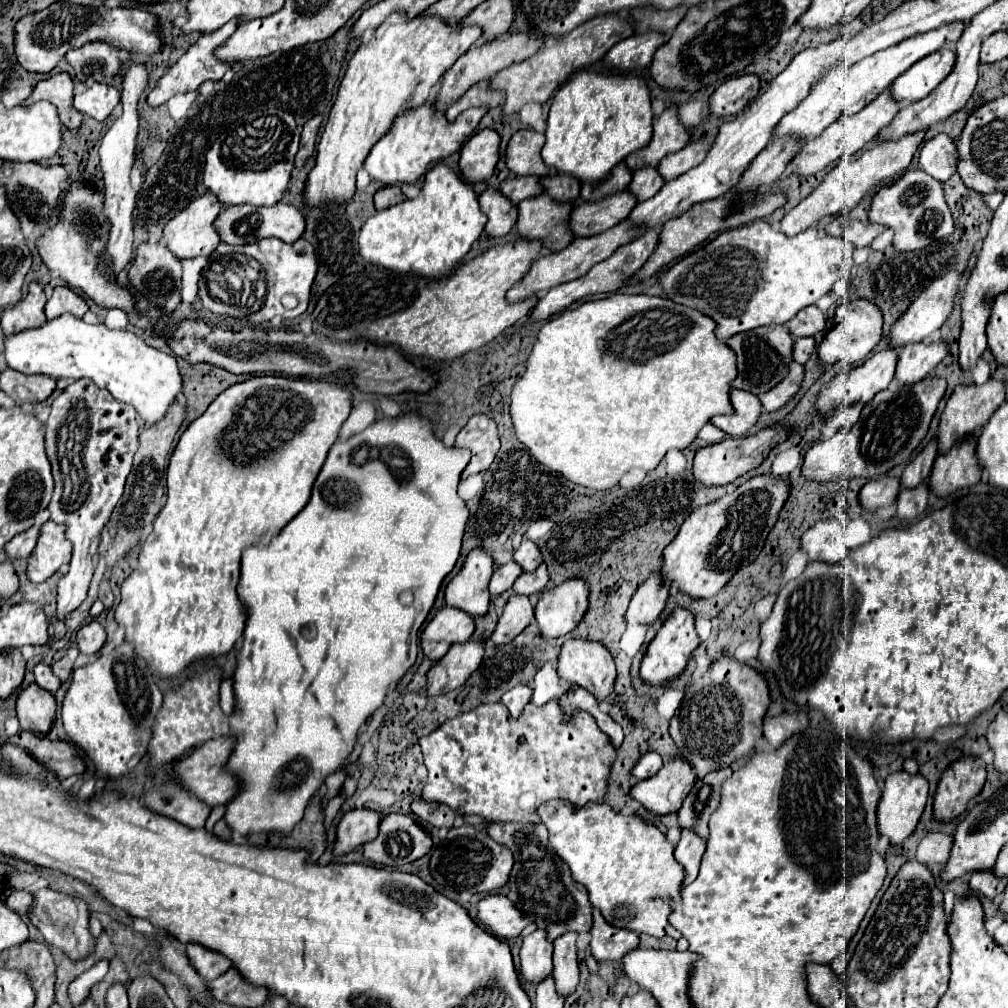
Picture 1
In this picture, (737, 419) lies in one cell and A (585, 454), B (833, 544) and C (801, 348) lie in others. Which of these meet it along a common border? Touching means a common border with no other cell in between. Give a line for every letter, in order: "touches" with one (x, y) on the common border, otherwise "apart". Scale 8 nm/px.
A: touches (725, 414)
B: apart
C: apart

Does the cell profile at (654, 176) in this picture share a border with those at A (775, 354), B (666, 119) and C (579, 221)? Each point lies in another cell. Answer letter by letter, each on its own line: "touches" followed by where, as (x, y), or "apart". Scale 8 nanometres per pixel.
A: apart
B: touches (644, 166)
C: touches (633, 195)

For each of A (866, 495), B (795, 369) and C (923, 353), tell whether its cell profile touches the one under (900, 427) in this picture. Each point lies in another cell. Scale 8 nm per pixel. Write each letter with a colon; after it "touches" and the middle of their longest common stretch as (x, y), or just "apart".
A: touches (878, 477)
B: apart
C: touches (913, 382)

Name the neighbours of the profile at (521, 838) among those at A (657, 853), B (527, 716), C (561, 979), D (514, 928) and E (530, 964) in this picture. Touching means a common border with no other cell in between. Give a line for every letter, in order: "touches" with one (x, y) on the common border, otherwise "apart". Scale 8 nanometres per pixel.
A: touches (567, 864)
B: touches (500, 821)
C: touches (564, 933)
D: touches (519, 908)
E: touches (546, 934)

